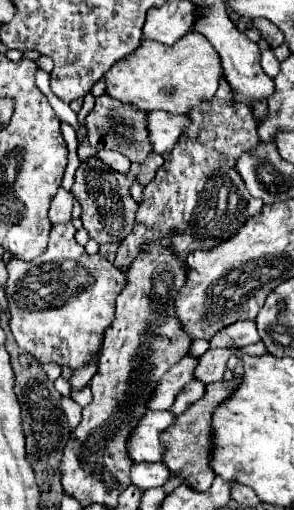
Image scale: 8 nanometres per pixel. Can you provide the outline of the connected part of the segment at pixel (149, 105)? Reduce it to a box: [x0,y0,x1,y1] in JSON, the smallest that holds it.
[104,32,224,114]

